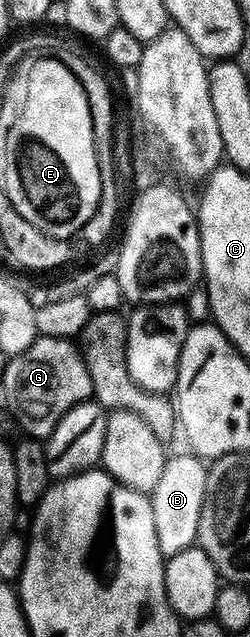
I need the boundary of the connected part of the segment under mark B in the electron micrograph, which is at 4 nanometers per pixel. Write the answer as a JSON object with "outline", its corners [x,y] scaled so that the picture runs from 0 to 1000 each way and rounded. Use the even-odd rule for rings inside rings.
{"outline":[[[764,710],[660,717],[648,747],[604,772],[616,797],[616,835],[632,835],[632,860],[660,878],[788,856],[792,816],[808,810],[808,785],[824,779],[832,732],[820,721]]]}

